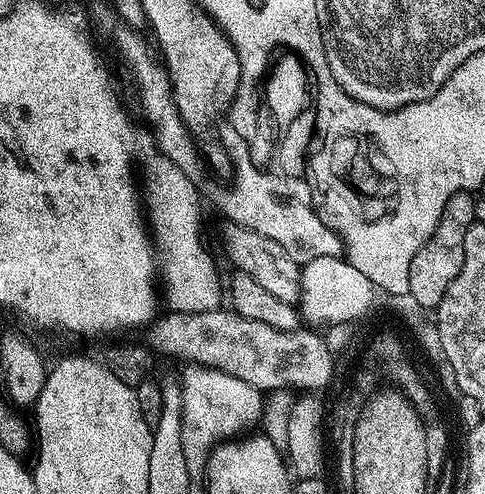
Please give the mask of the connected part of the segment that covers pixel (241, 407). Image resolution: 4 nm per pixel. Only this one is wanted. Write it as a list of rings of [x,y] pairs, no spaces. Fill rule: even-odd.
[[[187,364],[184,369],[183,373],[180,373],[184,397],[184,406],[181,410],[183,443],[198,443],[202,435],[210,435],[210,442],[216,445],[219,441],[233,438],[233,434],[238,430],[261,420],[264,413],[264,395],[254,386],[211,367]],[[222,411],[234,411],[234,415],[230,415],[230,423],[222,419]],[[194,427],[198,427],[198,431],[194,431]],[[194,435],[198,435],[198,439],[194,439]]]

